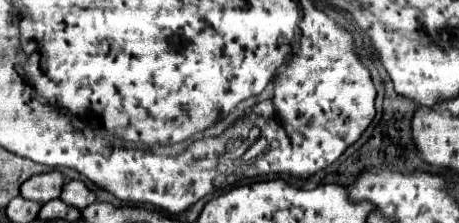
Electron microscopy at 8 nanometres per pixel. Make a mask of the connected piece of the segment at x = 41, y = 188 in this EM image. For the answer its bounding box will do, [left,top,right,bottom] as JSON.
[21,170,63,202]

